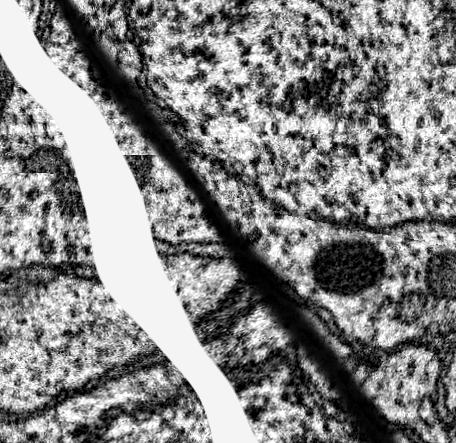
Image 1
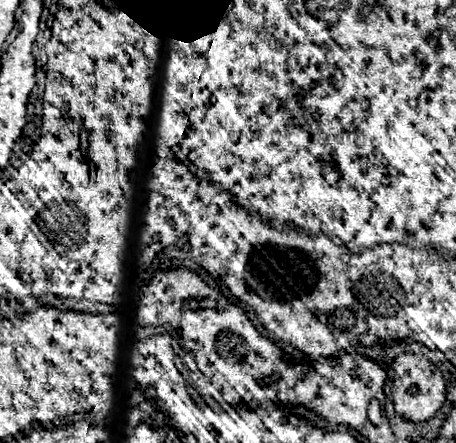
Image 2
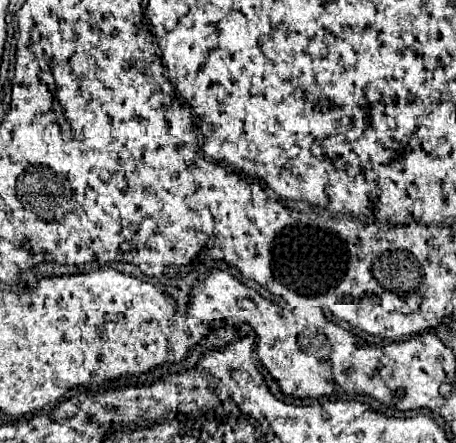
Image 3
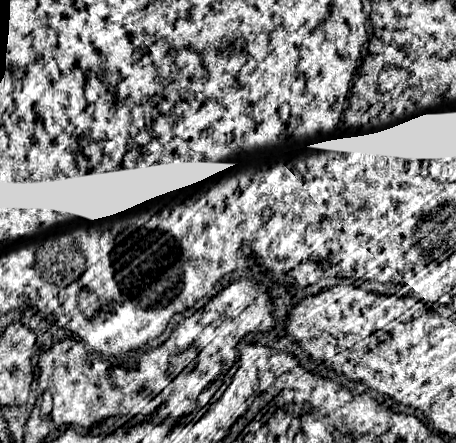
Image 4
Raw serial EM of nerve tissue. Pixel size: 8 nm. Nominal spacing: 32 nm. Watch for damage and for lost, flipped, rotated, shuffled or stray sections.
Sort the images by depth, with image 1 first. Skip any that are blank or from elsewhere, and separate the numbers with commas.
1, 2, 4, 3

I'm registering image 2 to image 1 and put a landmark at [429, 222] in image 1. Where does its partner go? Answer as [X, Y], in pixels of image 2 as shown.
[404, 248]

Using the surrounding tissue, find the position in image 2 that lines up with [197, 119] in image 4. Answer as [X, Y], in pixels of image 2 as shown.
[266, 122]

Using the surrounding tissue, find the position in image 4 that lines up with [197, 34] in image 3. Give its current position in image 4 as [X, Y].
[316, 60]

